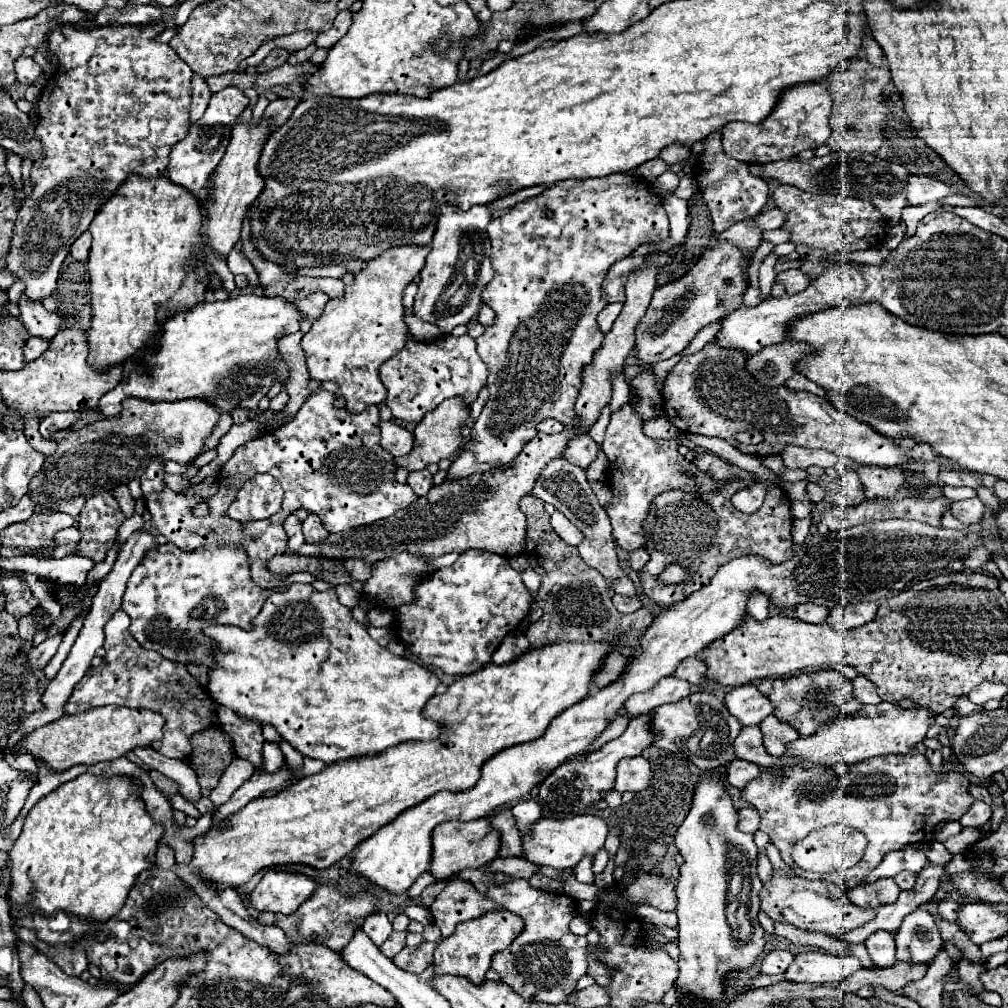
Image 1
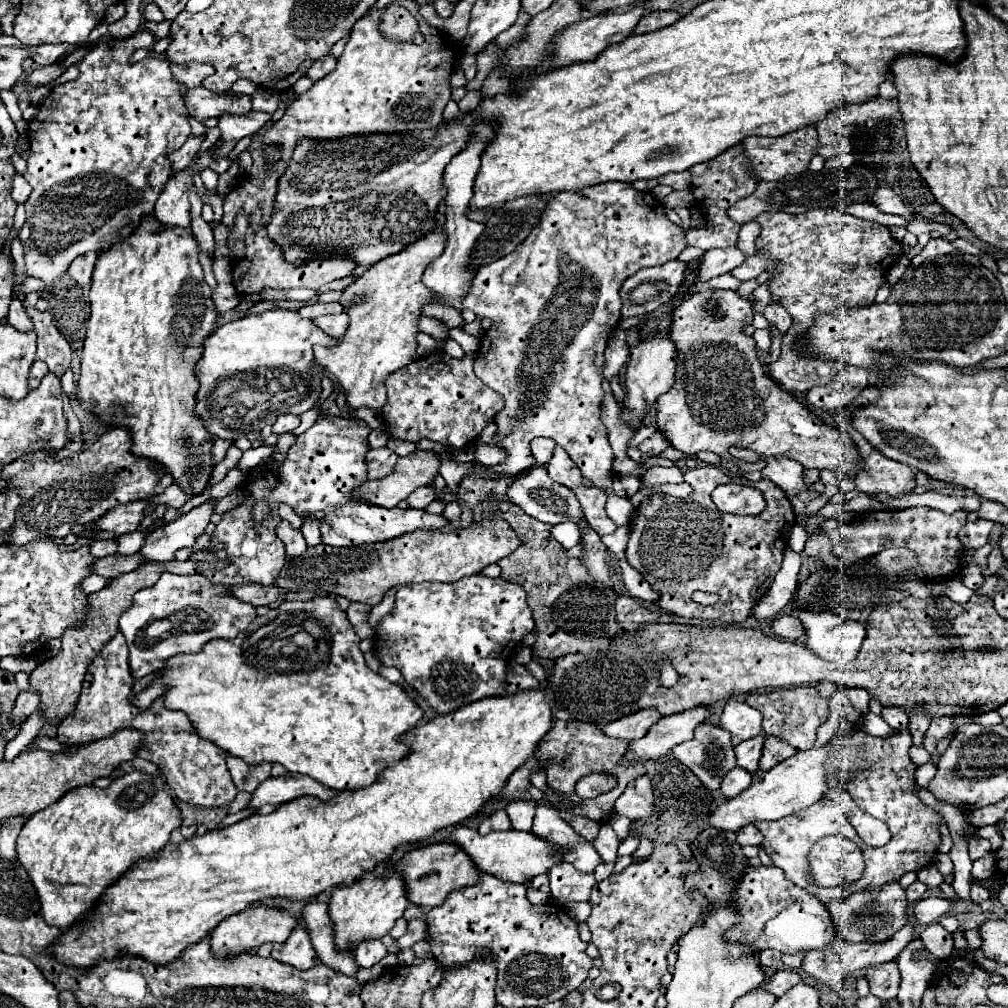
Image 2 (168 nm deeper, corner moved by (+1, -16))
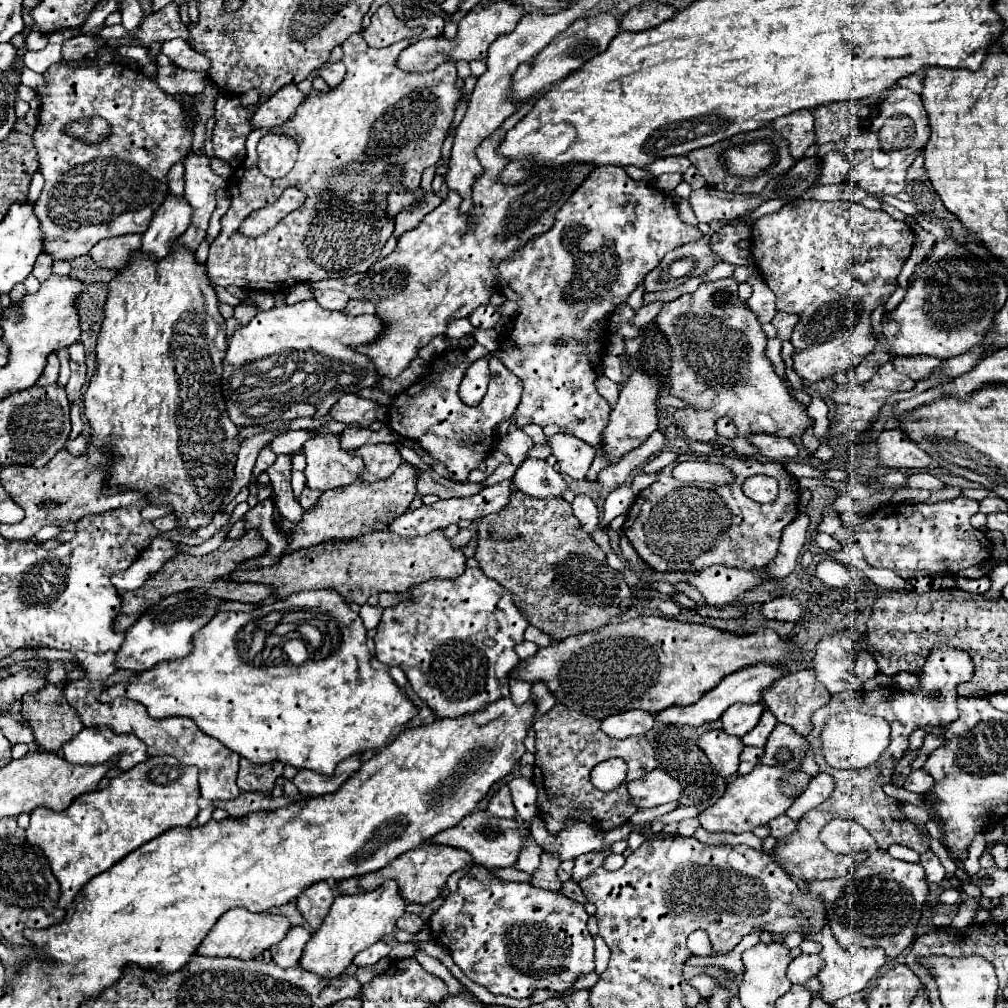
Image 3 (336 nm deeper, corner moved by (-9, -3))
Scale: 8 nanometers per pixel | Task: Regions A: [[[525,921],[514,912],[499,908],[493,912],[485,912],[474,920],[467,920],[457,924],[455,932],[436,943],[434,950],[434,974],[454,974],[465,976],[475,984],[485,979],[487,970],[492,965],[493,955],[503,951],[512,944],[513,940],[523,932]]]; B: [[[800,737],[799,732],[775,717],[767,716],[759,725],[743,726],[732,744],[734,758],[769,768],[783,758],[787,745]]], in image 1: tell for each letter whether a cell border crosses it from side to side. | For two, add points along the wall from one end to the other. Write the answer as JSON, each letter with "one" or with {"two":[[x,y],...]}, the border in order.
{"A":"one","B":{"two":[[759,725],[764,747],[772,755],[780,757]]}}

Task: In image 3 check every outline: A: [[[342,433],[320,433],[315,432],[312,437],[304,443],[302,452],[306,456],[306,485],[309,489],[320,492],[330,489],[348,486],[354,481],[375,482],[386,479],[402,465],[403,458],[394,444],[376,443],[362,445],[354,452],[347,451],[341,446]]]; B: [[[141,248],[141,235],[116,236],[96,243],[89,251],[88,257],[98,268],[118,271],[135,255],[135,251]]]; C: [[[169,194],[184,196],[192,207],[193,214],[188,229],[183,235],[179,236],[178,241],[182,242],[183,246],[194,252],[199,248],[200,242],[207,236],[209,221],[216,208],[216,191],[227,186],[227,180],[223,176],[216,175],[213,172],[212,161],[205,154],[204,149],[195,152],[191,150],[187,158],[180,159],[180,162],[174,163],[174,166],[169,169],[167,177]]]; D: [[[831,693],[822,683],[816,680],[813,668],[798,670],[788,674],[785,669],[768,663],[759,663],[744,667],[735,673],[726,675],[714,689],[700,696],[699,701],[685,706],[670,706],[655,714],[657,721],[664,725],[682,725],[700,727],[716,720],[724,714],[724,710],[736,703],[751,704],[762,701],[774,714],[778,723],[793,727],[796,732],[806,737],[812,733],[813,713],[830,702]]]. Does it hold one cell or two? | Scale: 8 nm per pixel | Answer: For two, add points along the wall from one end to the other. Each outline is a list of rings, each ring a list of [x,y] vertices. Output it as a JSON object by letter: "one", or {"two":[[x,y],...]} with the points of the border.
{"A":{"two":[[353,452],[364,463],[358,475],[359,479]]},"B":"one","C":{"two":[[185,159],[183,177],[183,195]]},"D":{"two":[[787,673],[776,678],[760,692],[761,700]]}}

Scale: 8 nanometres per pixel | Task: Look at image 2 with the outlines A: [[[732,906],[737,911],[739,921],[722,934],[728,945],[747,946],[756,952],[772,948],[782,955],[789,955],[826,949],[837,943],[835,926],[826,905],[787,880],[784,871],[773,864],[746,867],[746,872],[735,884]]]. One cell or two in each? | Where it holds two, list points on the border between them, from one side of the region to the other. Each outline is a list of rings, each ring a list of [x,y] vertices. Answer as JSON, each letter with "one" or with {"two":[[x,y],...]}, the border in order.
{"A":"one"}

